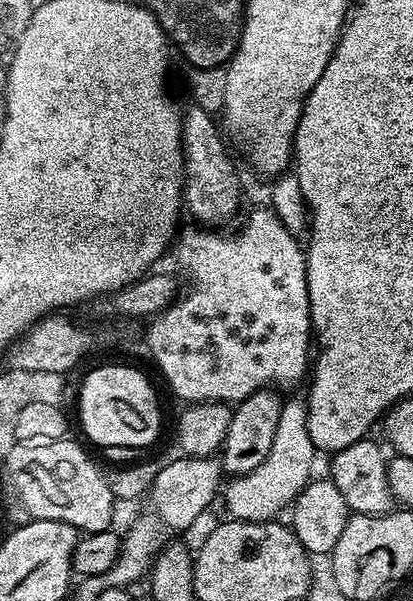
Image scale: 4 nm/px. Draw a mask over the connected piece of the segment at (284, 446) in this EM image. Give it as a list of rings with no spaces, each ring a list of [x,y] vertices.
[[[301,396],[287,400],[282,407],[280,427],[276,427],[276,439],[272,439],[272,451],[268,459],[256,467],[256,471],[237,478],[238,501],[250,515],[278,515],[282,508],[293,506],[305,485],[312,480],[316,450],[308,436],[306,403]]]

